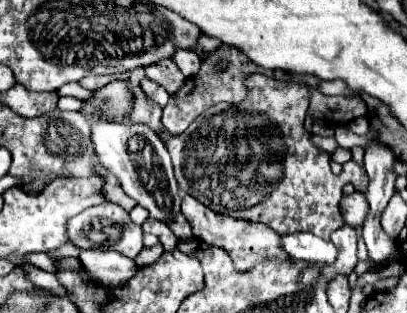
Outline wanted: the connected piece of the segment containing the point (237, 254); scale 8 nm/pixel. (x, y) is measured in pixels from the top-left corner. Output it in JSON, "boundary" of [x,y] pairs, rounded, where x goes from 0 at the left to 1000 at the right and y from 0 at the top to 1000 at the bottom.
{"boundary":[[[452,626],[447,639],[447,677],[452,690],[467,703],[472,716],[472,735],[477,735],[477,754],[491,760],[496,773],[516,780],[516,786],[536,786],[536,792],[550,792],[570,837],[575,837],[575,856],[585,869],[609,869],[619,863],[629,843],[639,843],[639,831],[698,831],[698,837],[717,837],[717,824],[688,792],[688,754],[649,722],[649,716],[629,716],[629,709],[604,709],[604,703],[580,703],[570,690],[545,690],[536,677],[521,677],[511,658],[491,652],[482,633],[472,626]]]}

